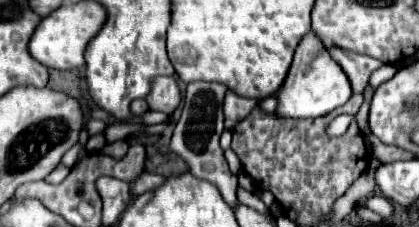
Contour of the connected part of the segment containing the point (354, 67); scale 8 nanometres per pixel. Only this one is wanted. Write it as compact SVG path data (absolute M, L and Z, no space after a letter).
M330 49L330 55L342 65L342 69L346 71L350 83L352 83L352 91L354 93L364 93L370 75L382 67L382 61L372 59L372 57L364 57L364 55L356 55L352 51L340 51L340 49Z

